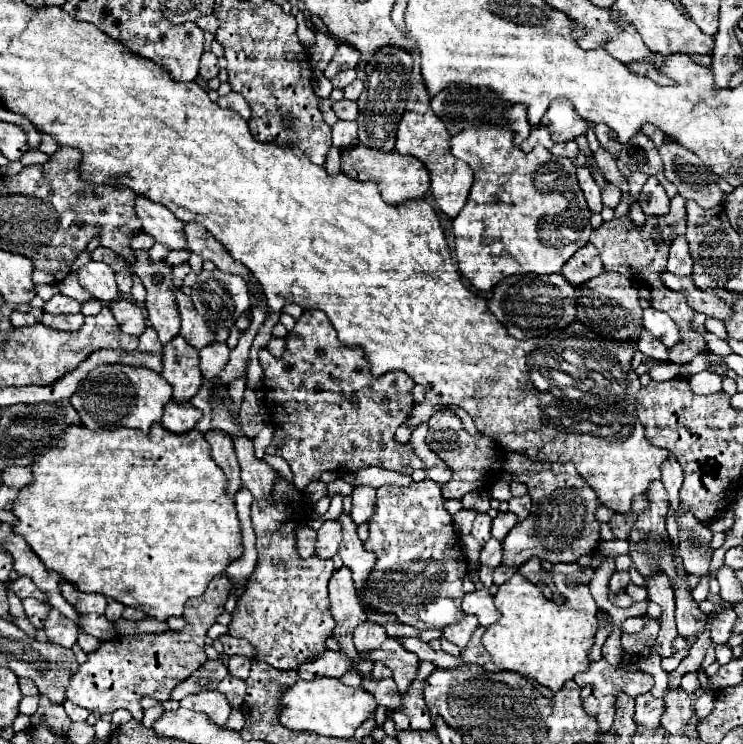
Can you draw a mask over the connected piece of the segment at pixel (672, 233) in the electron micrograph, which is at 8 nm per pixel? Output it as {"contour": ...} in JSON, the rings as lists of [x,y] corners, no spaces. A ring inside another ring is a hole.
{"contour":[[[674,196],[670,200],[670,214],[662,218],[646,218],[642,228],[636,228],[628,218],[616,218],[612,222],[604,222],[598,230],[592,232],[590,242],[598,248],[598,254],[604,262],[606,272],[620,272],[626,278],[646,278],[660,280],[660,272],[666,268],[668,248],[672,240],[686,232],[686,200],[682,196]]]}

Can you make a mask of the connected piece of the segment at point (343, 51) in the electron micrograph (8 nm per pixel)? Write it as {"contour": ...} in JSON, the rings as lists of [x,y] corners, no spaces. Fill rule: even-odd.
{"contour":[[[338,44],[338,50],[336,50],[336,54],[332,56],[328,68],[324,70],[324,76],[326,76],[326,78],[332,78],[336,72],[346,70],[346,68],[356,68],[358,64],[360,64],[358,52],[356,52],[354,48],[350,48],[350,46]]]}

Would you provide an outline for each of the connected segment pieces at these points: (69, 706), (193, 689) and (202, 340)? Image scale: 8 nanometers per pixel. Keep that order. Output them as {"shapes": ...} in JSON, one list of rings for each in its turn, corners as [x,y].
{"shapes":[[[[64,700],[64,710],[66,710],[66,714],[70,716],[70,720],[74,720],[74,722],[80,722],[80,720],[86,720],[88,716],[90,716],[90,712],[86,710],[86,708],[80,708],[78,704],[74,704],[74,702],[70,702],[70,700]]],[[[208,660],[188,680],[180,682],[172,690],[172,700],[182,700],[184,696],[196,694],[198,690],[214,690],[226,676],[228,676],[228,668],[224,660]]],[[[176,290],[176,306],[178,306],[180,318],[182,318],[180,334],[186,338],[186,342],[190,342],[190,346],[200,350],[200,348],[208,346],[210,342],[214,342],[216,334],[210,332],[210,328],[206,326],[202,316],[198,316],[198,312],[194,310],[190,296],[186,296],[182,290]]]]}

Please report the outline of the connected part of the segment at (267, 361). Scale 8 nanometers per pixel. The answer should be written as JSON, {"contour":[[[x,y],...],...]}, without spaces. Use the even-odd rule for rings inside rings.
{"contour":[[[306,310],[306,312],[302,314],[302,318],[296,322],[294,330],[286,336],[286,344],[288,344],[288,348],[286,348],[286,356],[284,356],[284,358],[262,356],[262,350],[260,350],[260,354],[258,354],[260,366],[264,368],[264,378],[262,378],[264,404],[266,404],[266,408],[270,408],[270,410],[266,410],[266,414],[268,414],[270,422],[272,422],[272,426],[274,426],[274,440],[272,440],[272,444],[266,448],[266,454],[282,456],[282,458],[290,464],[292,474],[294,474],[294,484],[296,484],[300,490],[304,490],[312,480],[318,480],[324,470],[344,474],[344,472],[356,472],[356,470],[366,468],[366,466],[378,466],[378,468],[394,470],[394,472],[400,472],[400,474],[412,474],[414,470],[422,468],[422,460],[418,460],[418,458],[412,454],[410,446],[400,446],[400,444],[396,444],[396,440],[394,440],[396,428],[398,428],[400,424],[403,424],[412,408],[412,389],[415,383],[408,374],[404,374],[404,372],[388,372],[388,374],[384,374],[384,376],[380,376],[380,378],[370,376],[370,372],[368,372],[370,366],[368,366],[368,362],[366,362],[362,350],[360,350],[360,348],[348,348],[348,346],[344,346],[344,344],[338,340],[334,328],[330,326],[328,316],[326,316],[322,310]]]}

